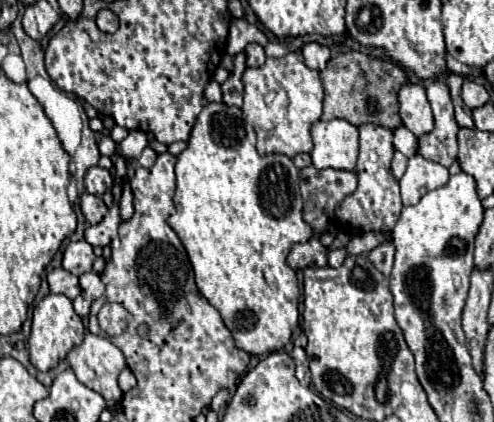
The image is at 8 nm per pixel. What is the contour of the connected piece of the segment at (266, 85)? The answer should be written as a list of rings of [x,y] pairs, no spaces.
[[[300,52],[286,54],[282,58],[268,58],[260,68],[246,68],[242,74],[244,104],[242,114],[254,126],[258,136],[258,154],[286,154],[294,158],[300,152],[310,152],[310,126],[322,116],[322,82],[318,70],[310,70],[304,64]]]

